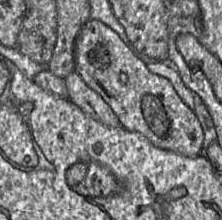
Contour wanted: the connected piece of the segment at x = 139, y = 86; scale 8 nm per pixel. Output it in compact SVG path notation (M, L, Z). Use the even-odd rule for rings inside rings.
M89 19L75 41L75 70L84 82L111 107L125 129L144 135L158 148L183 155L202 155L204 132L195 113L182 101L171 82L150 72L147 65L120 36L102 21Z

